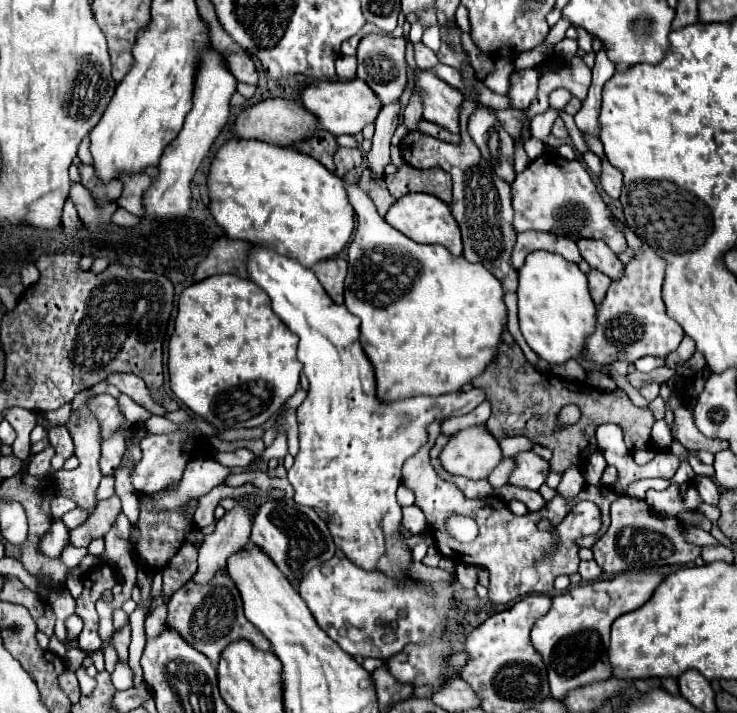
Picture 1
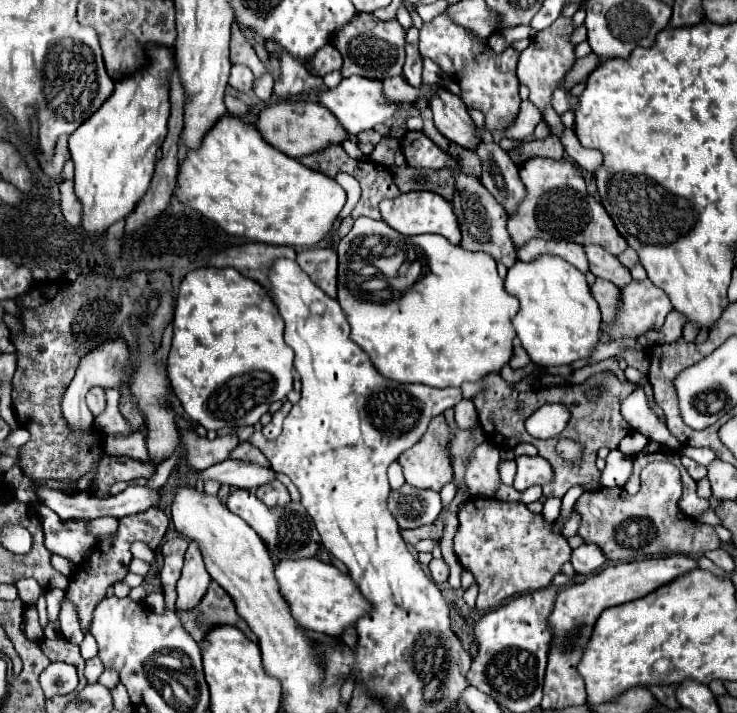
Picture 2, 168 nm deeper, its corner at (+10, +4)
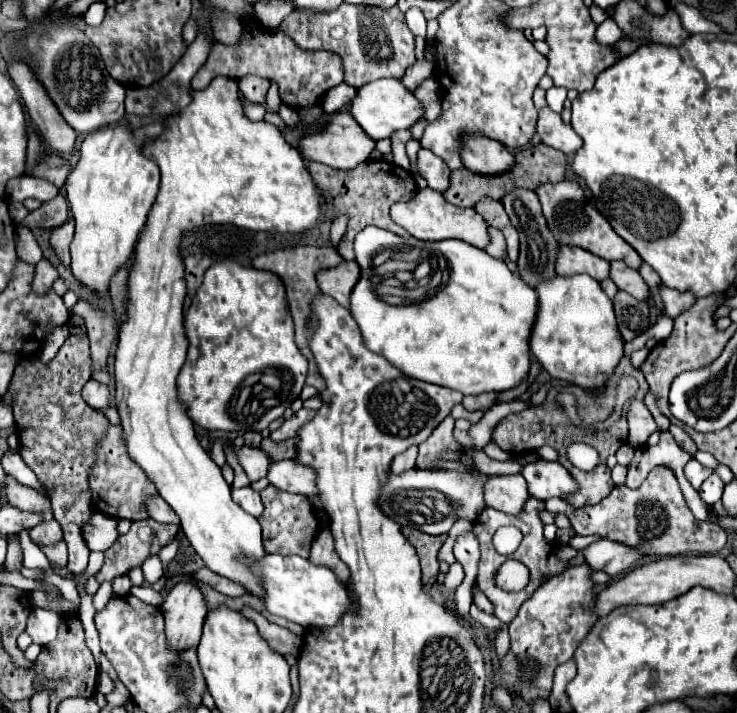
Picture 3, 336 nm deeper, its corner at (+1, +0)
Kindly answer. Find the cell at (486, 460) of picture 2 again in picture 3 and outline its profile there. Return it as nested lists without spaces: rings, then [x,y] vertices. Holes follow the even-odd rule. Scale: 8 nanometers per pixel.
[[[504,475],[504,477],[490,477],[484,489],[484,497],[488,507],[504,511],[508,515],[518,515],[524,509],[530,493],[526,489],[524,477],[518,475]]]

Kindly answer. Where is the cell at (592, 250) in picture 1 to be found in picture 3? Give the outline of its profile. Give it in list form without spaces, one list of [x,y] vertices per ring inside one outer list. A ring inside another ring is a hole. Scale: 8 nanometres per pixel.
[[[612,261],[610,279],[618,285],[618,289],[630,293],[630,295],[636,297],[638,301],[646,301],[646,297],[648,297],[648,285],[646,285],[644,279],[640,277],[640,273],[634,271],[634,269],[630,269],[626,263],[622,263],[622,261]]]

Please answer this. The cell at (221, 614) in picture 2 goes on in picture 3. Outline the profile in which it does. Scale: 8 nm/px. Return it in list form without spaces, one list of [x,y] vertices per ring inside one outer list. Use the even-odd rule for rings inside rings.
[[[244,609],[242,615],[248,617],[248,619],[252,619],[252,621],[256,623],[260,635],[270,643],[270,647],[272,647],[274,651],[278,651],[278,653],[282,653],[282,655],[288,655],[288,653],[290,653],[290,655],[298,657],[300,645],[302,645],[302,639],[300,639],[298,635],[290,633],[290,631],[284,629],[284,627],[278,627],[278,625],[266,621],[260,613],[256,613],[256,611],[252,611],[252,609]]]

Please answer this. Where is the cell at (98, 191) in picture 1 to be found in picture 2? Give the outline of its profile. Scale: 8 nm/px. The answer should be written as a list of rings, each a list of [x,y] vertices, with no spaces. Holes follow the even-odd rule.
[[[67,179],[59,185],[61,189],[61,209],[63,209],[63,215],[67,219],[69,225],[79,225],[81,223],[81,203],[77,201],[77,195],[75,195],[75,189],[73,189],[73,181]]]

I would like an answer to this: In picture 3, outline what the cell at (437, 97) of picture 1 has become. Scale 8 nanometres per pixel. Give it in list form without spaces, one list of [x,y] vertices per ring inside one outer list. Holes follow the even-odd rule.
[[[472,137],[466,141],[462,149],[464,165],[482,175],[498,175],[506,173],[514,167],[514,153],[510,153],[502,143],[486,139],[486,137]]]

